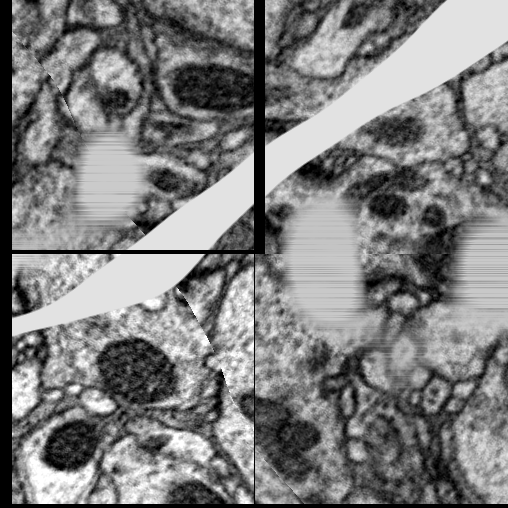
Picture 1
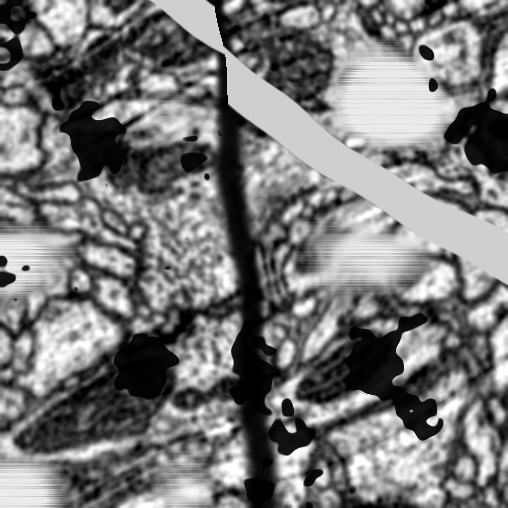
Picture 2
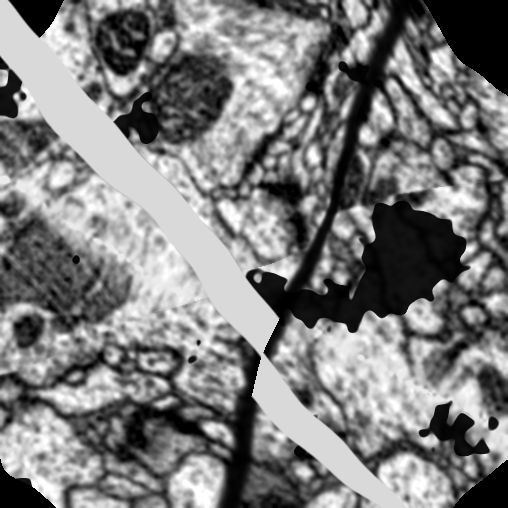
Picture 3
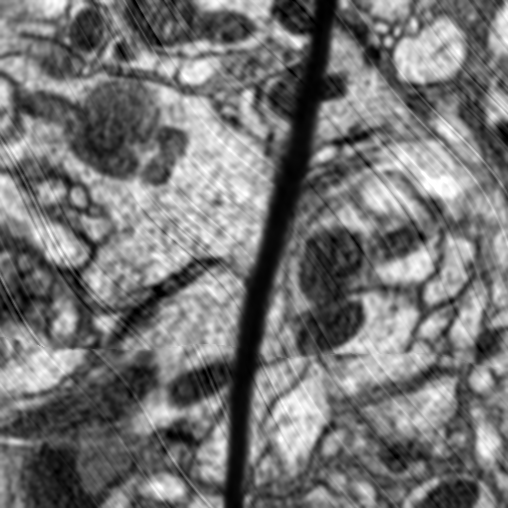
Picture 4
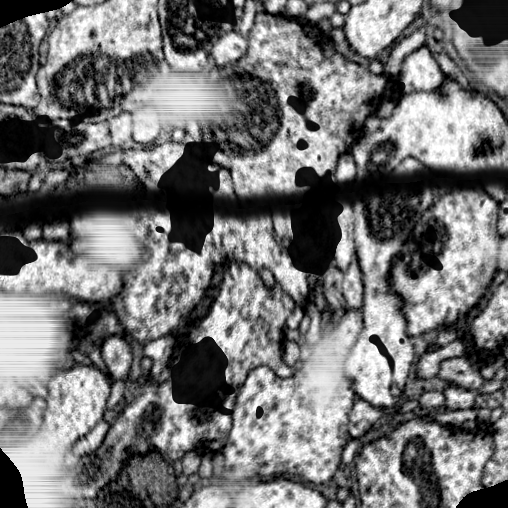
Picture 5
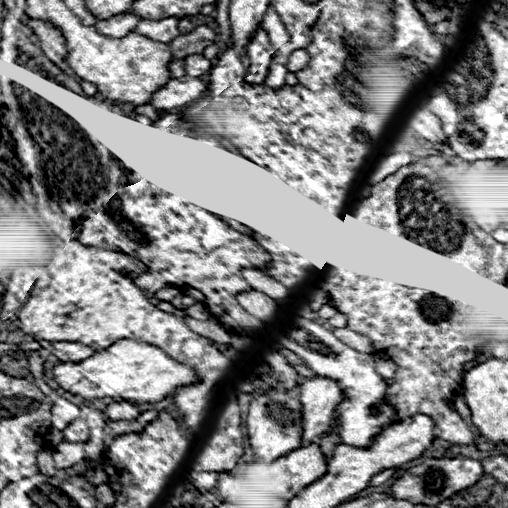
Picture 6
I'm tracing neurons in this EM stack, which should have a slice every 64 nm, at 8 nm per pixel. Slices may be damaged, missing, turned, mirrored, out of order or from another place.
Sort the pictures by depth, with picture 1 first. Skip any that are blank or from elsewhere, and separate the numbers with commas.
1, 2, 6, 4, 5, 3

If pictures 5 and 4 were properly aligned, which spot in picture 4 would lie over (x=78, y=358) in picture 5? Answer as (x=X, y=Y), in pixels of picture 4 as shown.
(x=23, y=326)

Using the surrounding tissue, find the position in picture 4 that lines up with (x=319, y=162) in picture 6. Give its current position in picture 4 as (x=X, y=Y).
(x=181, y=217)

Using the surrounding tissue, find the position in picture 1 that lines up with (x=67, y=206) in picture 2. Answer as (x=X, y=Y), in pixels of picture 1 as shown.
(x=372, y=442)

